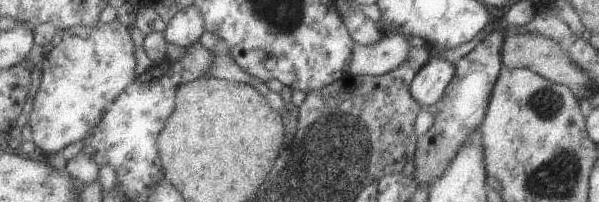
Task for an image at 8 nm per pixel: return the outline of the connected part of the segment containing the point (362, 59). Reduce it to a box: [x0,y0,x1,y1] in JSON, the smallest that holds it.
[349,34,414,76]

